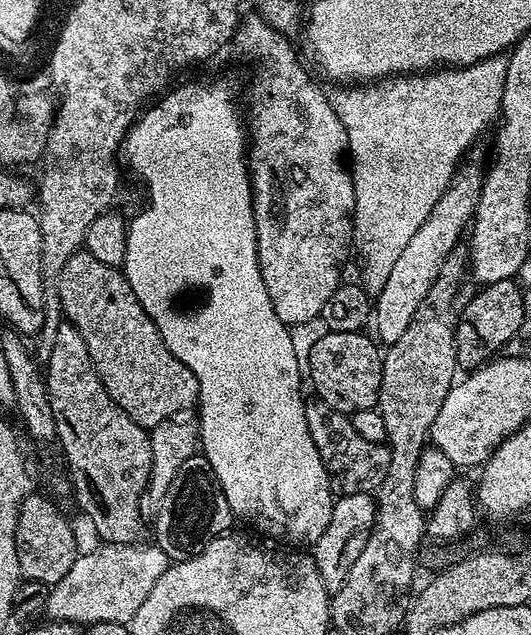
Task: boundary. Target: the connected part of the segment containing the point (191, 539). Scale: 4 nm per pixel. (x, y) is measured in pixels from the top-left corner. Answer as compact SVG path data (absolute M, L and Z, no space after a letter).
M194 455L179 467L179 475L167 487L161 506L155 511L157 517L157 537L155 543L169 557L170 562L186 561L189 557L199 555L207 543L216 537L230 532L235 518L223 495L223 487L204 455Z

